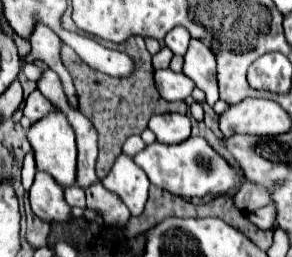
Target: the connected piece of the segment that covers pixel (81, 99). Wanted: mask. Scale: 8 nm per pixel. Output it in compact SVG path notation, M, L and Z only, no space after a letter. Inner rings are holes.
M132 35L128 41L116 45L118 51L128 53L134 61L136 61L136 73L130 73L128 77L110 77L104 73L98 73L94 69L90 69L86 63L80 61L80 57L76 57L76 53L62 45L62 61L64 67L70 71L76 93L78 93L78 103L80 103L80 113L84 113L92 125L98 131L98 145L100 145L100 153L98 153L98 161L96 161L96 175L100 179L106 177L106 173L112 169L114 159L120 155L124 141L130 135L140 135L146 125L148 119L152 115L158 113L186 113L188 105L184 101L176 101L170 103L166 99L162 99L154 87L154 67L152 67L152 55L148 53L144 39Z

